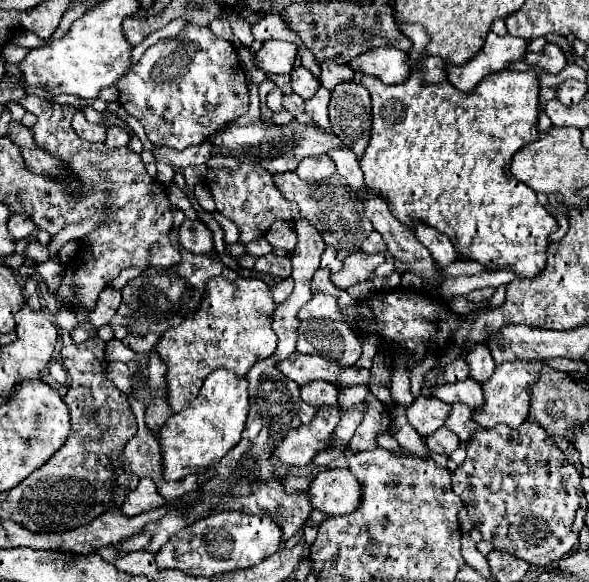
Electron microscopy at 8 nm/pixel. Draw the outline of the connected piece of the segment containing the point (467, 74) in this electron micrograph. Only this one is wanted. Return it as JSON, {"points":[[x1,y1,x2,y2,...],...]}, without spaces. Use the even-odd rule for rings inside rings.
{"points":[[490,32,486,44,474,58,462,66,446,66,446,78,450,84,454,84,454,88,470,92,484,76,504,70,510,60,522,60,526,54,526,44,528,40,518,40,510,34,498,36]]}

